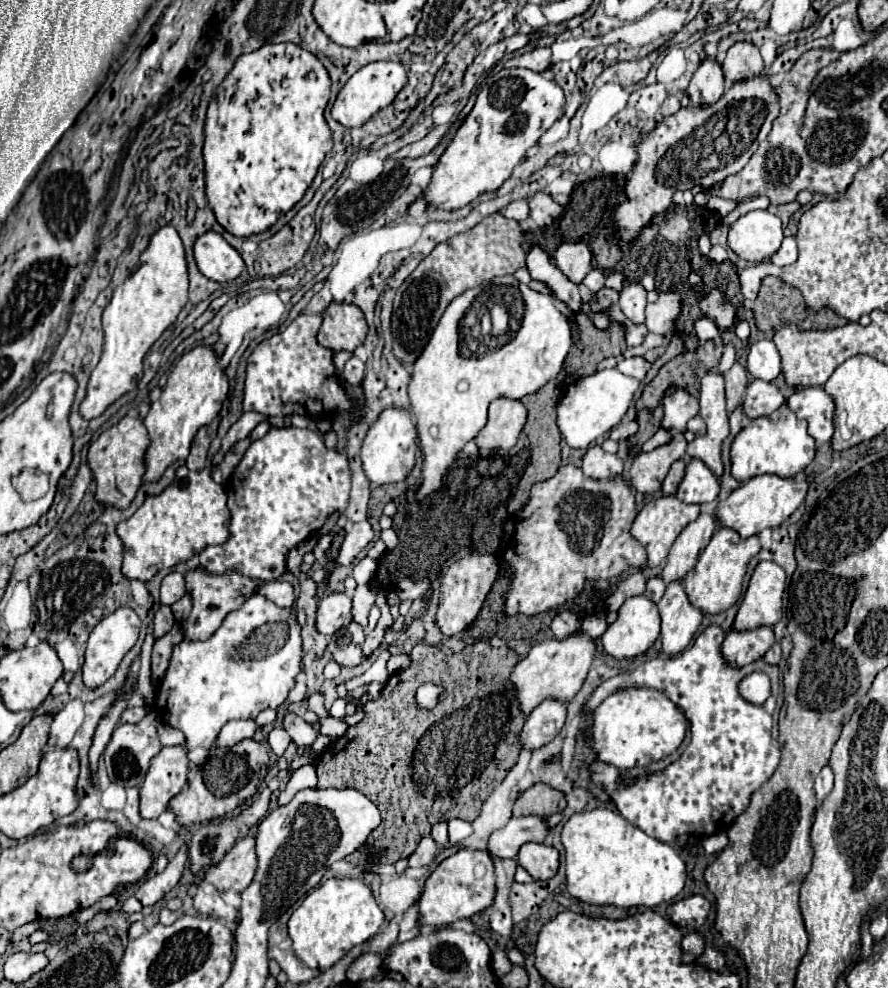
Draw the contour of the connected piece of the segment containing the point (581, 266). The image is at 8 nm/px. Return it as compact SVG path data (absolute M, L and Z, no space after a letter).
M562 243L554 253L554 261L572 283L582 283L592 269L592 253L584 243Z

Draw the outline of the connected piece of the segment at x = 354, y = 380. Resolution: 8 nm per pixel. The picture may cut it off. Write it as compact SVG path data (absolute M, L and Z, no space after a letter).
M352 357L344 371L342 371L342 377L350 383L350 385L360 385L362 379L364 379L364 363L358 359L358 357Z

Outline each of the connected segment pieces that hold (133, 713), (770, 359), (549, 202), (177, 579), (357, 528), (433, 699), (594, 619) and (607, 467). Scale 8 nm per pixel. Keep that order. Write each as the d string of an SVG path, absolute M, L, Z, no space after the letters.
M130 705L130 707L124 711L122 721L124 721L124 723L138 723L138 721L142 721L144 717L146 717L146 709L144 709L144 705L140 705L140 707Z
M768 339L752 343L746 369L756 379L762 379L762 381L776 379L780 375L782 367L780 367L780 355L778 355L778 349L774 347L774 343Z
M536 193L528 199L528 203L530 203L530 219L540 227L554 223L564 212L564 208L560 207L548 193Z
M172 571L162 581L162 587L160 587L160 603L162 605L174 605L178 599L184 597L184 593L186 593L184 575L178 573L178 571Z
M360 521L360 523L354 523L352 529L346 533L344 537L344 543L340 547L340 553L338 553L338 563L340 565L352 565L352 561L356 559L356 555L374 539L374 531L370 527L368 521Z
M426 683L418 689L416 693L416 701L422 709L432 709L436 703L438 703L438 697L442 695L442 689L438 685L432 685L432 683Z
M592 615L592 617L586 617L580 625L580 633L586 633L590 635L590 639L600 639L602 631L606 631L606 615Z
M600 445L588 447L582 459L582 471L592 479L610 479L622 473L622 461L614 453L606 453Z

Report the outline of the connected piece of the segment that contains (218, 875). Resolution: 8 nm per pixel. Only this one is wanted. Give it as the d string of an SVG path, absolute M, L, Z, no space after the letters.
M244 837L242 841L238 841L224 857L218 865L204 869L204 881L212 883L218 891L236 891L242 893L254 879L256 873L256 851L254 851L254 837Z

